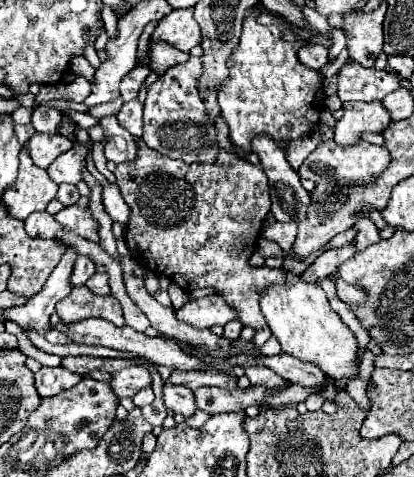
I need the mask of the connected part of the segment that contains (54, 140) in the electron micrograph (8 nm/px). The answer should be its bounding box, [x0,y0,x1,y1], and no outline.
[26,133,74,169]

